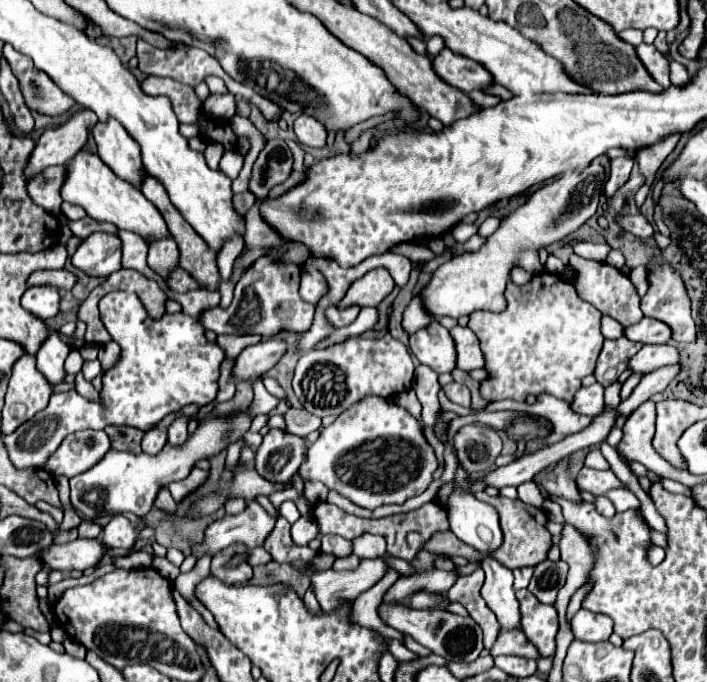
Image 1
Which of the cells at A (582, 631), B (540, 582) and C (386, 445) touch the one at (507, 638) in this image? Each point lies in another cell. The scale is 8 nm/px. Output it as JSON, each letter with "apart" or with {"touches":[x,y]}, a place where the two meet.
{"A":"apart","B":"apart","C":"apart"}

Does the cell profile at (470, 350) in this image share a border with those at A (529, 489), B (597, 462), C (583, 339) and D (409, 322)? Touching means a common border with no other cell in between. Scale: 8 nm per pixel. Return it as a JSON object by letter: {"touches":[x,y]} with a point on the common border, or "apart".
{"A":"apart","B":"apart","C":{"touches":[479,345]},"D":"apart"}

